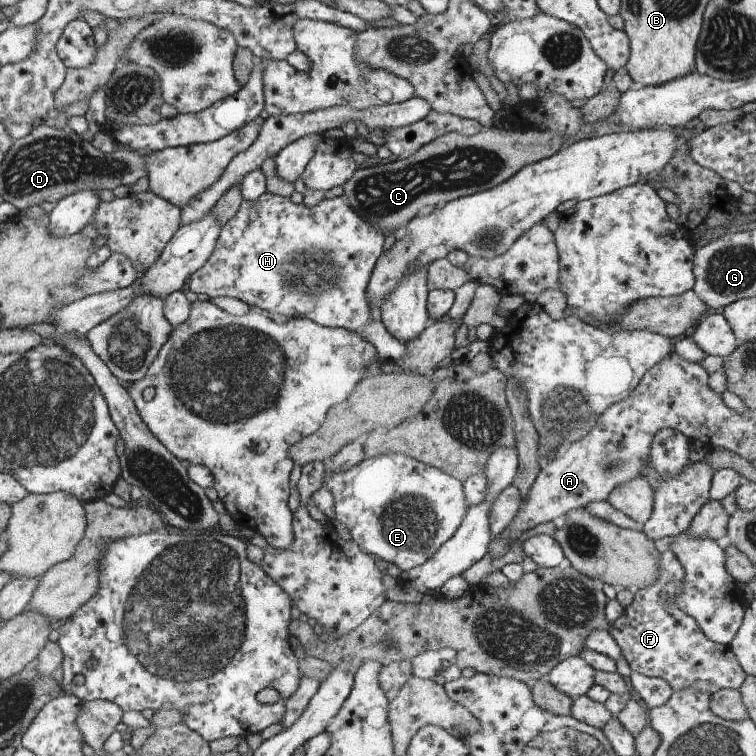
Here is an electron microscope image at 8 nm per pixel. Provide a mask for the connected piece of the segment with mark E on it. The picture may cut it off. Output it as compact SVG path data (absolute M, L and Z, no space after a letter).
M403 454L365 458L347 471L321 474L324 476L322 486L328 487L333 494L336 518L346 524L352 540L368 554L390 561L403 571L425 563L450 541L463 524L470 508L464 481Z

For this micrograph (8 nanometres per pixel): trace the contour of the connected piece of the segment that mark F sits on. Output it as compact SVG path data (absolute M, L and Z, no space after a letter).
M668 549L661 554L658 563L660 564L660 572L658 572L658 580L654 582L655 584L640 588L635 593L631 606L625 609L618 620L613 623L609 622L609 626L606 628L619 644L622 655L628 661L630 668L634 672L649 677L663 678L671 684L673 692L684 687L708 691L710 694L717 693L720 689L739 690L747 674L742 670L729 645L724 646L708 640L700 630L696 619L672 602L672 596L680 590L686 576L678 557L674 554L674 551Z

